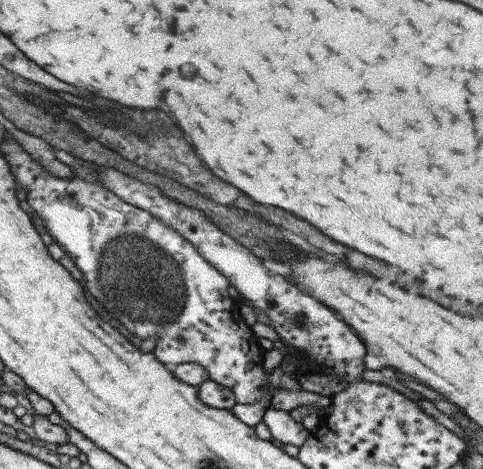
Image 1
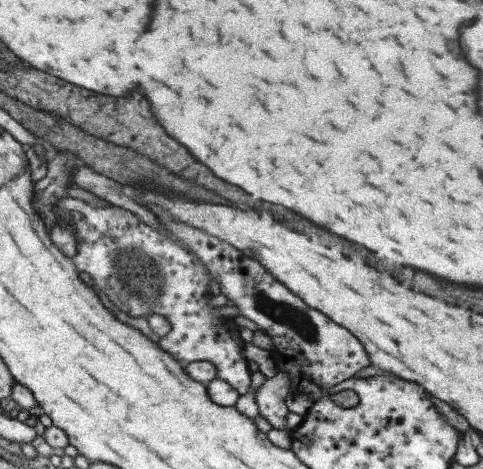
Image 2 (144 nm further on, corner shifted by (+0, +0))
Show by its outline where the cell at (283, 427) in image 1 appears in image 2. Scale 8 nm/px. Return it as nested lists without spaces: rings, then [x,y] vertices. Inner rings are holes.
[[[277,372],[273,378],[267,378],[267,380],[257,388],[253,400],[255,400],[257,408],[259,408],[259,414],[261,414],[275,430],[285,430],[285,432],[289,432],[289,436],[291,436],[293,428],[291,428],[291,430],[285,428],[285,416],[289,414],[289,410],[285,408],[285,396],[287,396],[287,394],[289,394],[289,380],[287,380],[285,374]]]

